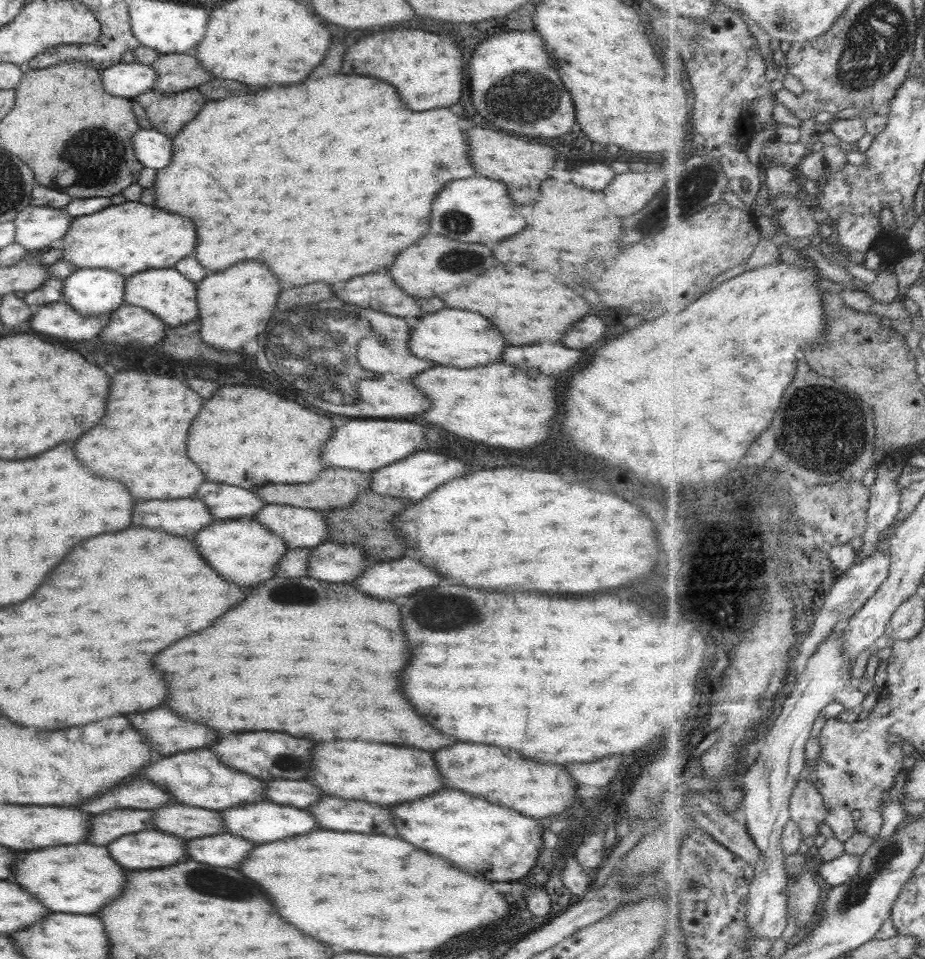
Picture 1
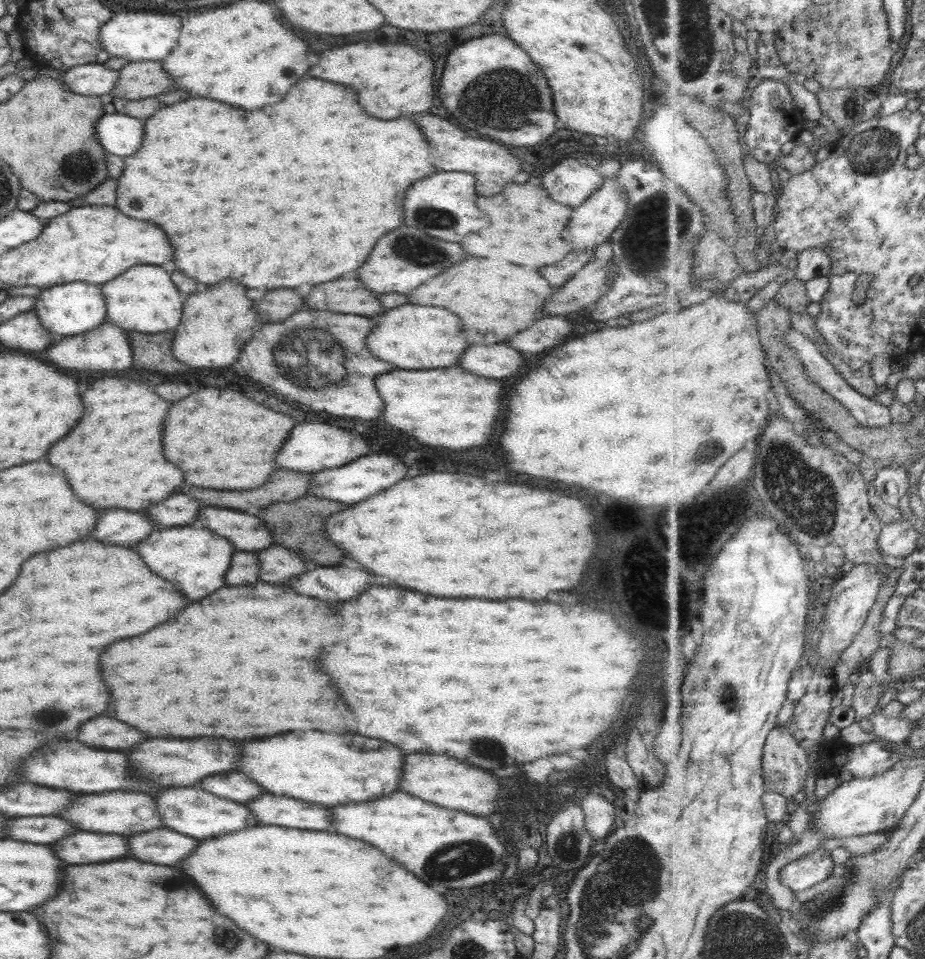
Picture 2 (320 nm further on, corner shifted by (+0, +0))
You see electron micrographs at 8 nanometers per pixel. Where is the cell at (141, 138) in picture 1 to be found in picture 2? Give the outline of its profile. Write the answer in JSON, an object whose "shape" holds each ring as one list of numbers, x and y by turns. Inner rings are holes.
{"shape":[[103,113,94,124,97,142,105,153,129,156,137,150,143,136,143,121,119,114]]}

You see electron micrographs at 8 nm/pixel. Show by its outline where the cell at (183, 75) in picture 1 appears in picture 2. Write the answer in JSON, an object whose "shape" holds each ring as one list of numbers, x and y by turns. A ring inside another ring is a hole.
{"shape":[[160,61,125,63,117,71,117,80,110,90,113,99,141,100,171,90,171,80,163,72]]}

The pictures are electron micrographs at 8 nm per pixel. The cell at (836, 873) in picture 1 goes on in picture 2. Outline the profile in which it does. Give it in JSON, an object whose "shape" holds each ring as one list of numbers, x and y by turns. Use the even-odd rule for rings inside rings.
{"shape":[[817,849,786,864,780,870,783,885,795,892,810,892,829,880,835,872,835,862,829,851]]}

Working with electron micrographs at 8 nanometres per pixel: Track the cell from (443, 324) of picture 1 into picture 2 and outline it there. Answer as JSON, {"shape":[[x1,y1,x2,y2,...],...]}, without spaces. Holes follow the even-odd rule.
{"shape":[[403,304,395,310,385,310,373,324,371,332,364,338,369,354,391,362,401,370,431,370,455,364,463,348,467,348,461,332,461,322,451,312,431,306]]}

